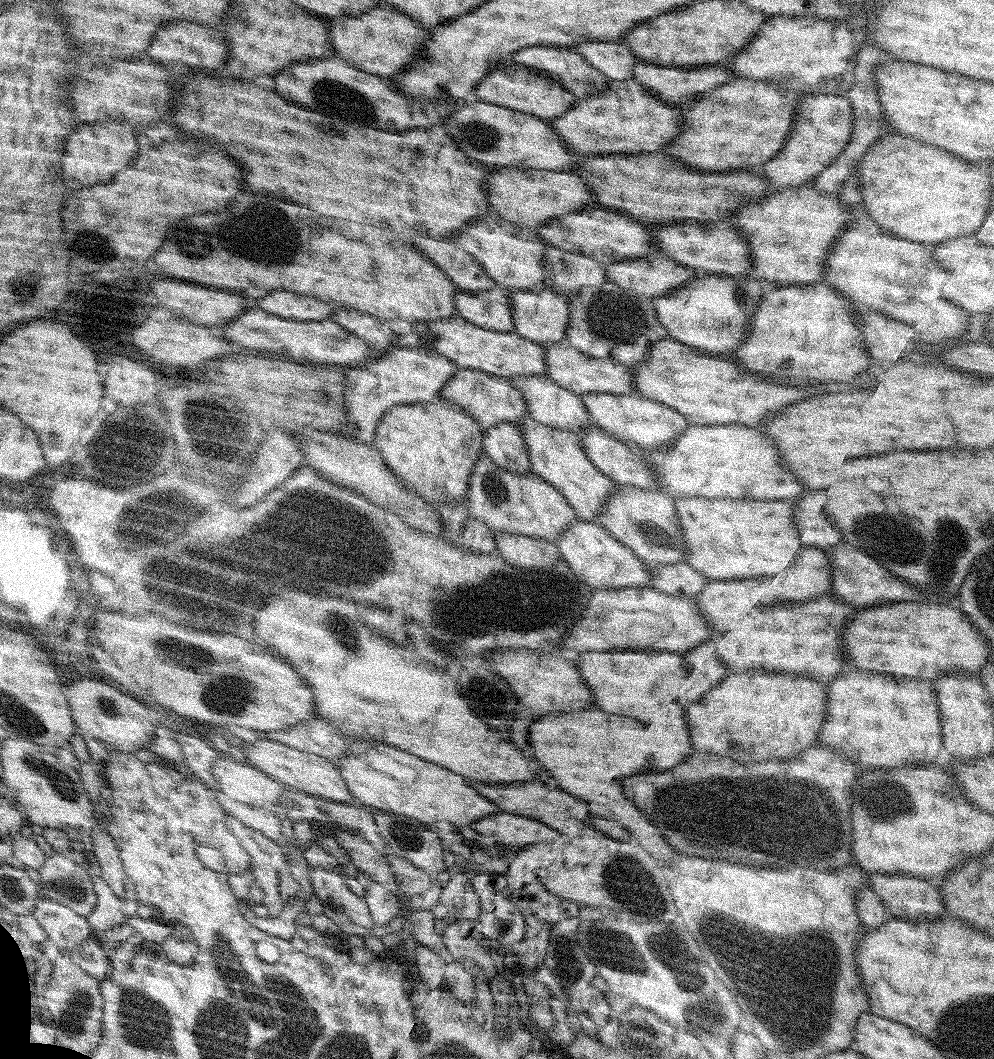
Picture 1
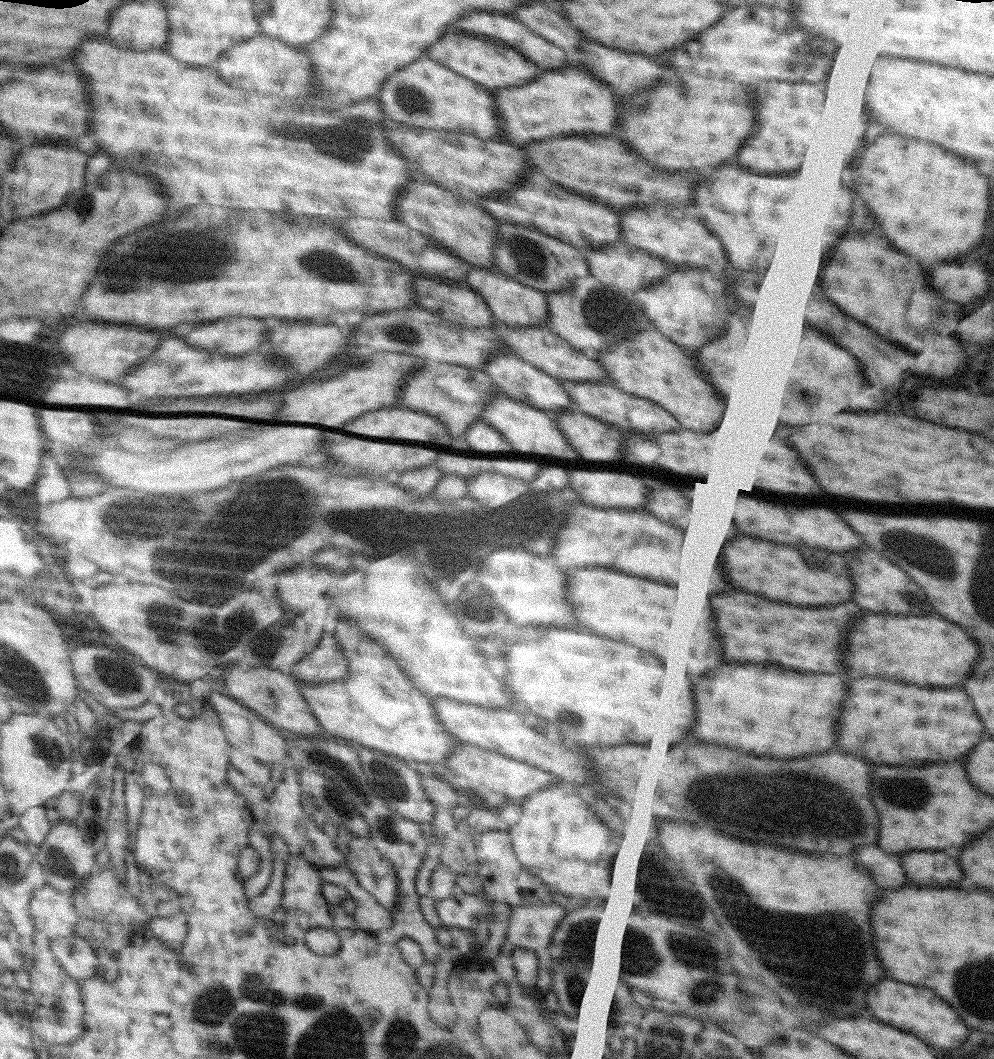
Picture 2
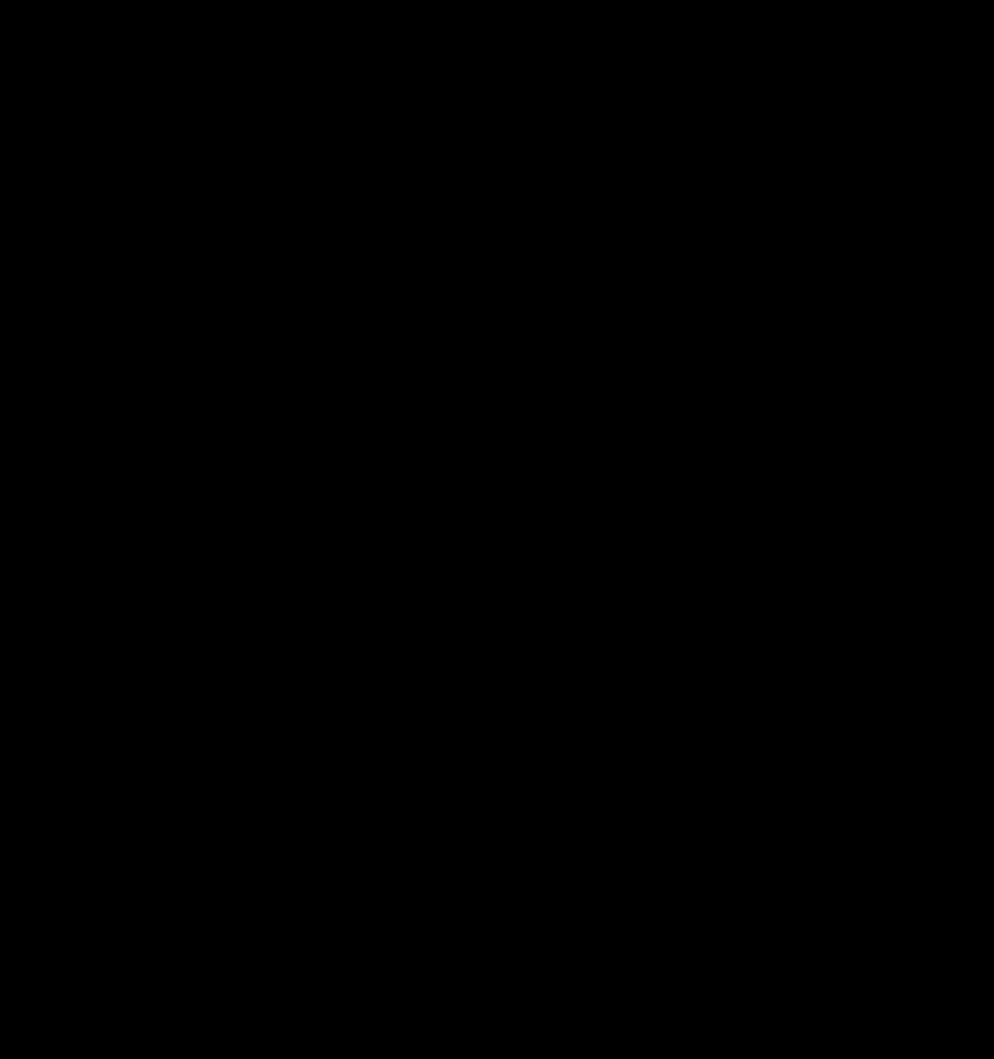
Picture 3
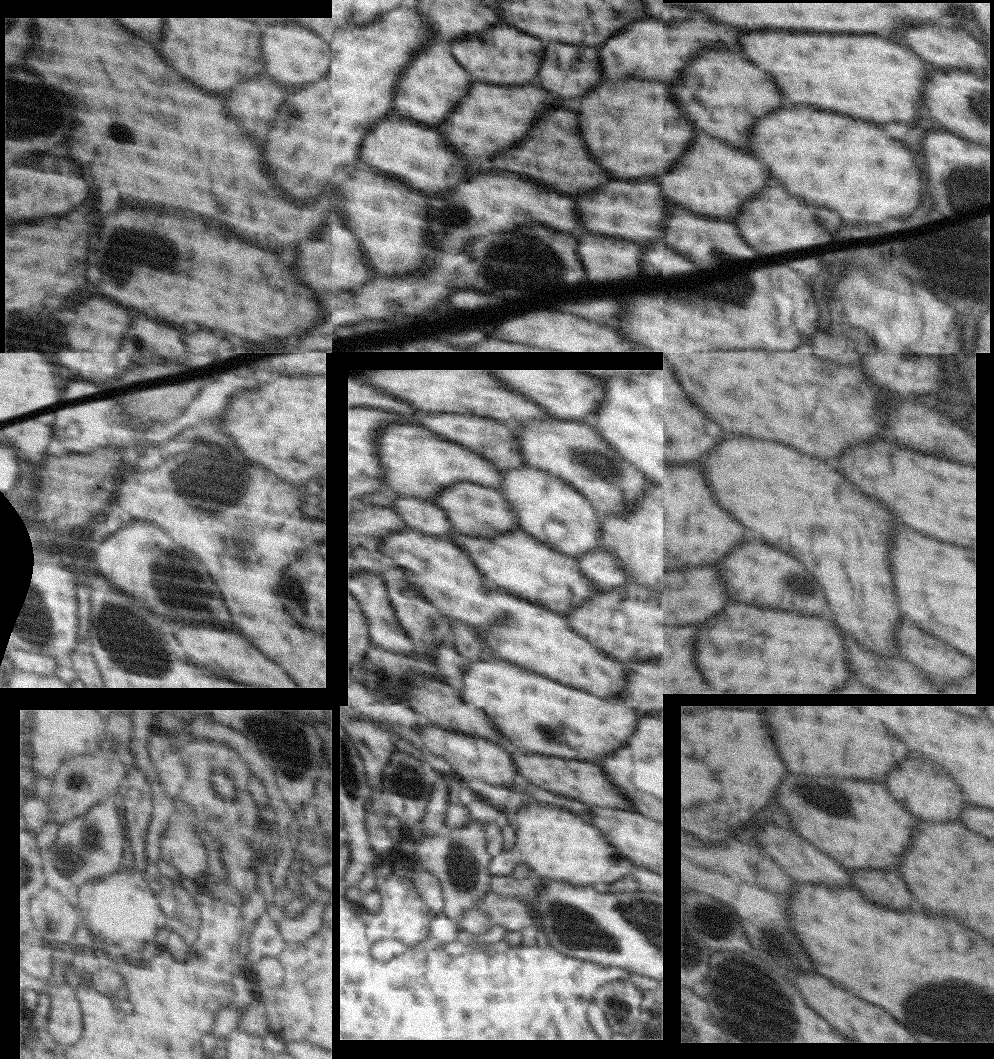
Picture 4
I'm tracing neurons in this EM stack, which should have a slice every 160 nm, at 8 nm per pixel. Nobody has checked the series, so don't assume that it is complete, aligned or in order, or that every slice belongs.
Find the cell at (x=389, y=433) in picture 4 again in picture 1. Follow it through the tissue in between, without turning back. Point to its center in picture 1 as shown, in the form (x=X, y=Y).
(x=535, y=506)

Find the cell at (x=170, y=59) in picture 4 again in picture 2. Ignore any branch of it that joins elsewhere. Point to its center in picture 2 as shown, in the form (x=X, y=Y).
(x=206, y=18)

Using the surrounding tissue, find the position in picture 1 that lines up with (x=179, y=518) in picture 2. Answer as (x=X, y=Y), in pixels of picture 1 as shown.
(x=205, y=525)

